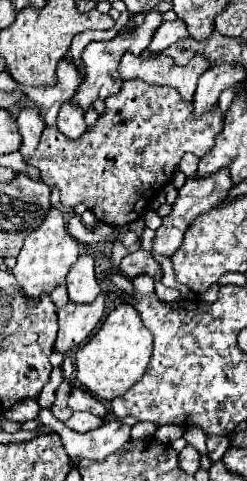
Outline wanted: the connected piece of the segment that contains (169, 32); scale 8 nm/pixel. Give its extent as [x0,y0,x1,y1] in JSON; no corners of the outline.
[148,19,190,53]

